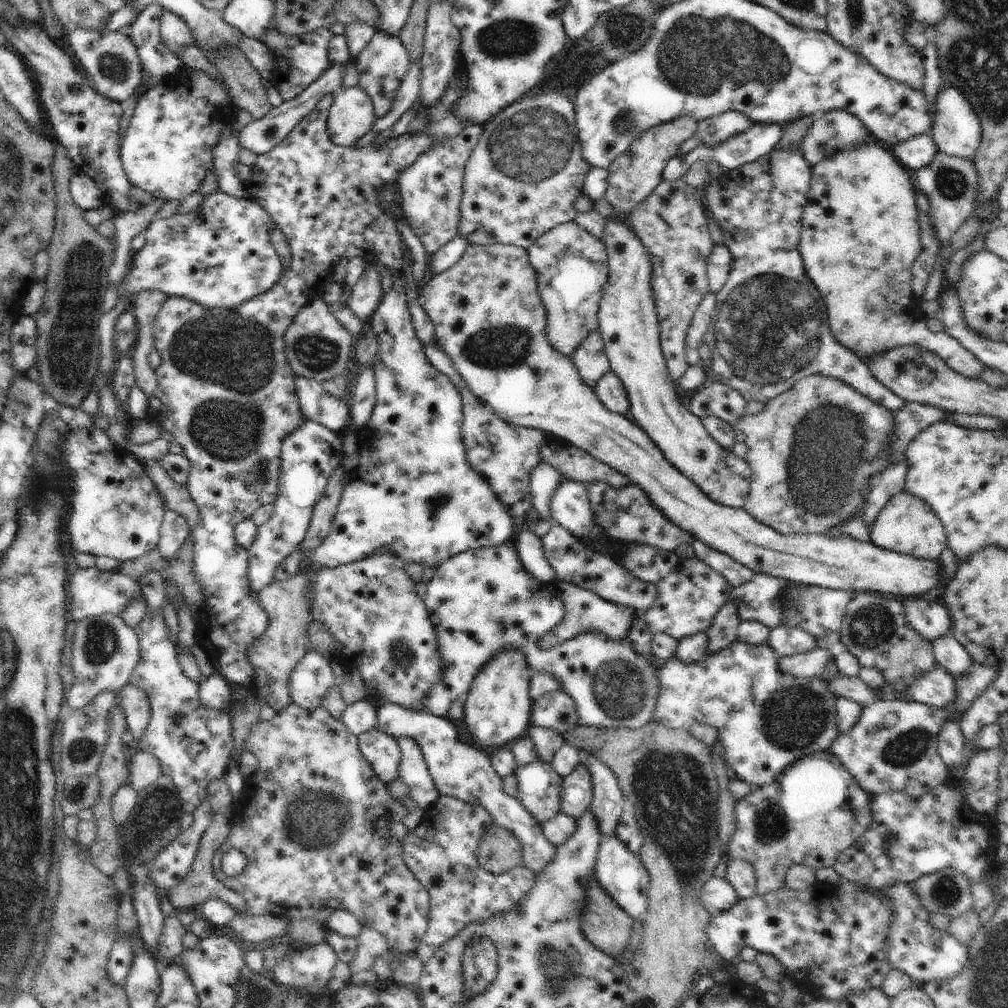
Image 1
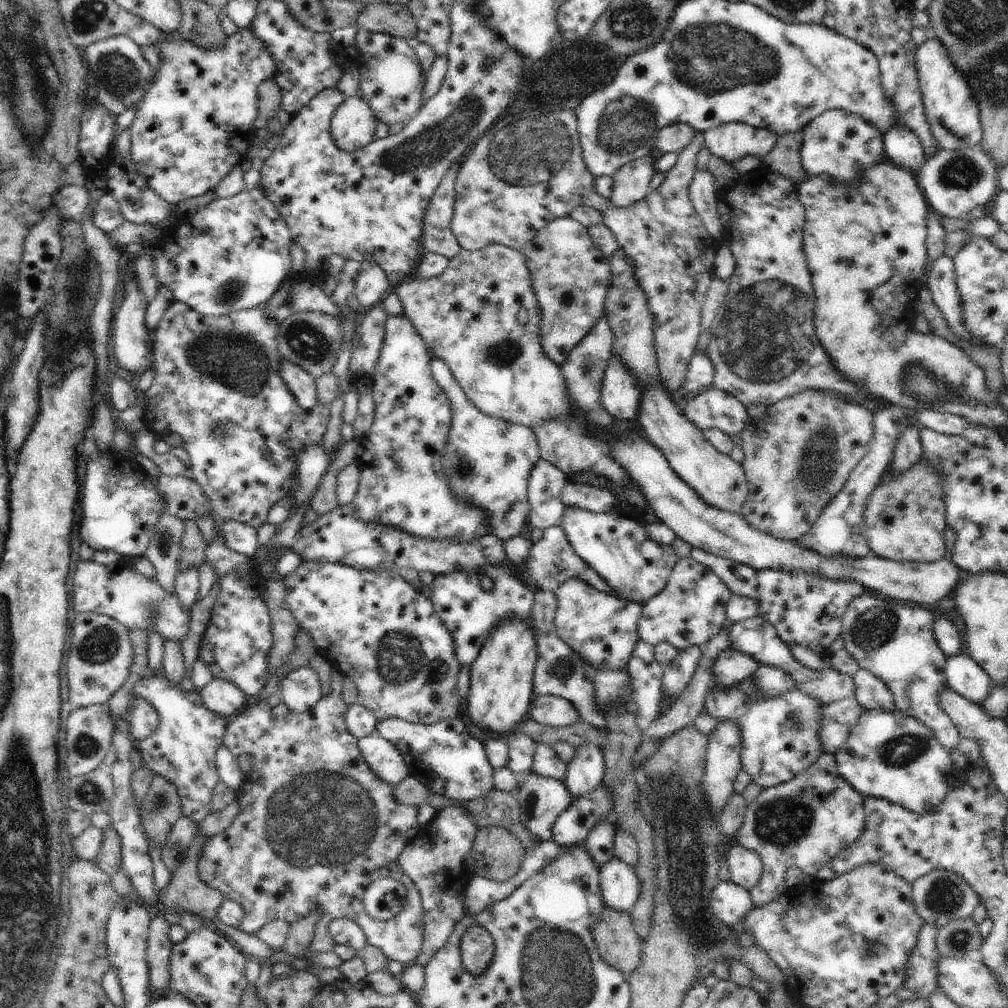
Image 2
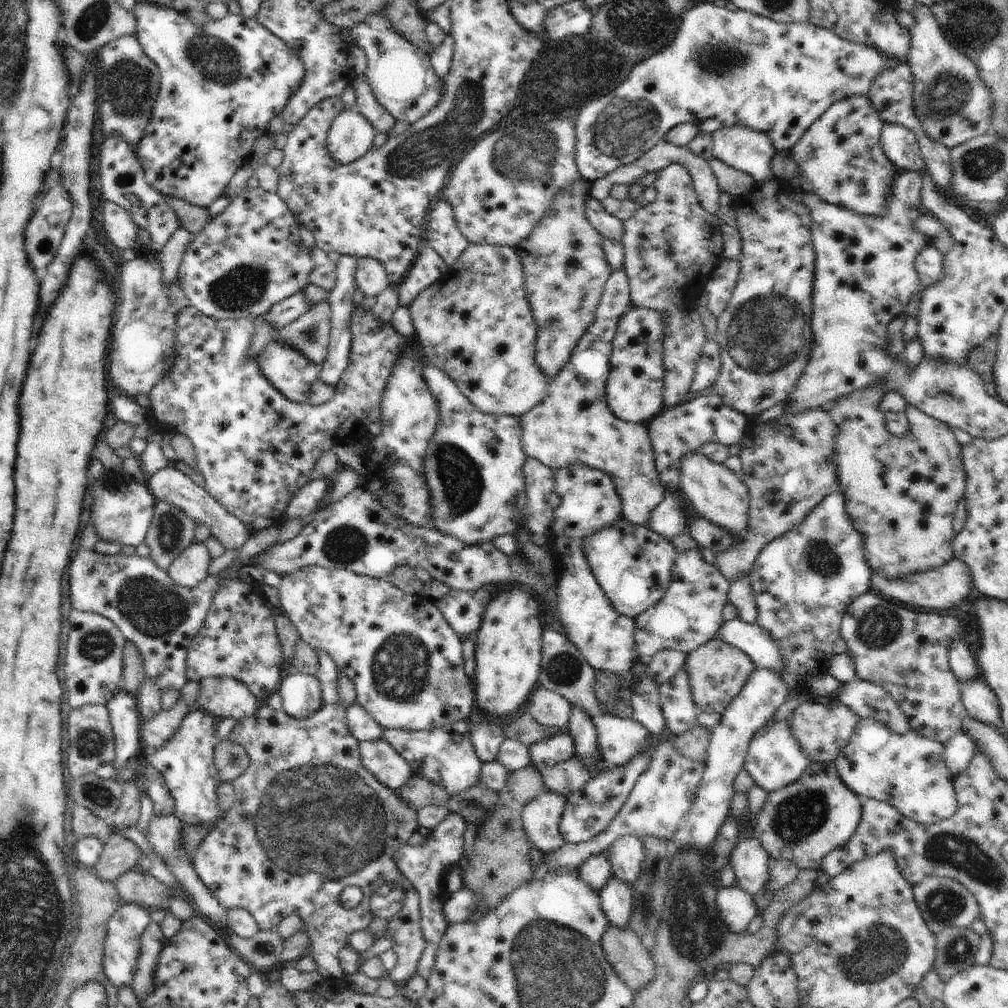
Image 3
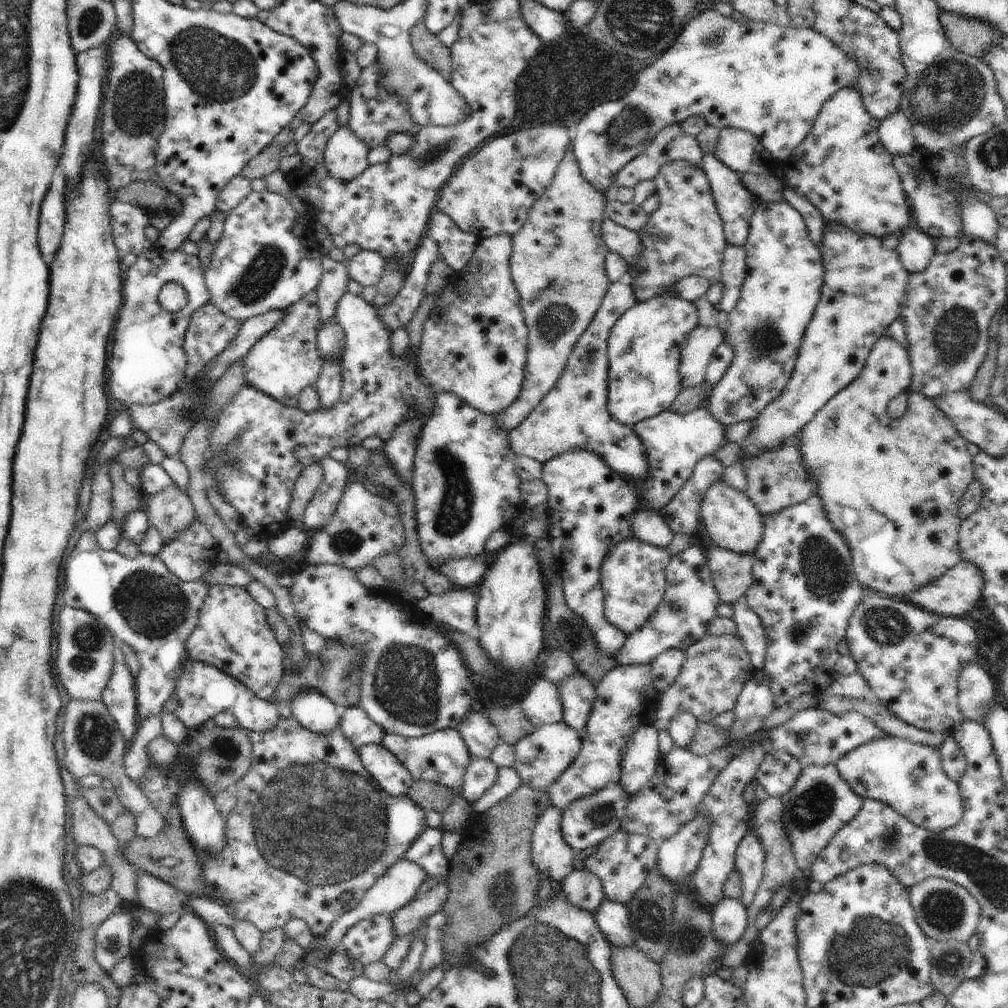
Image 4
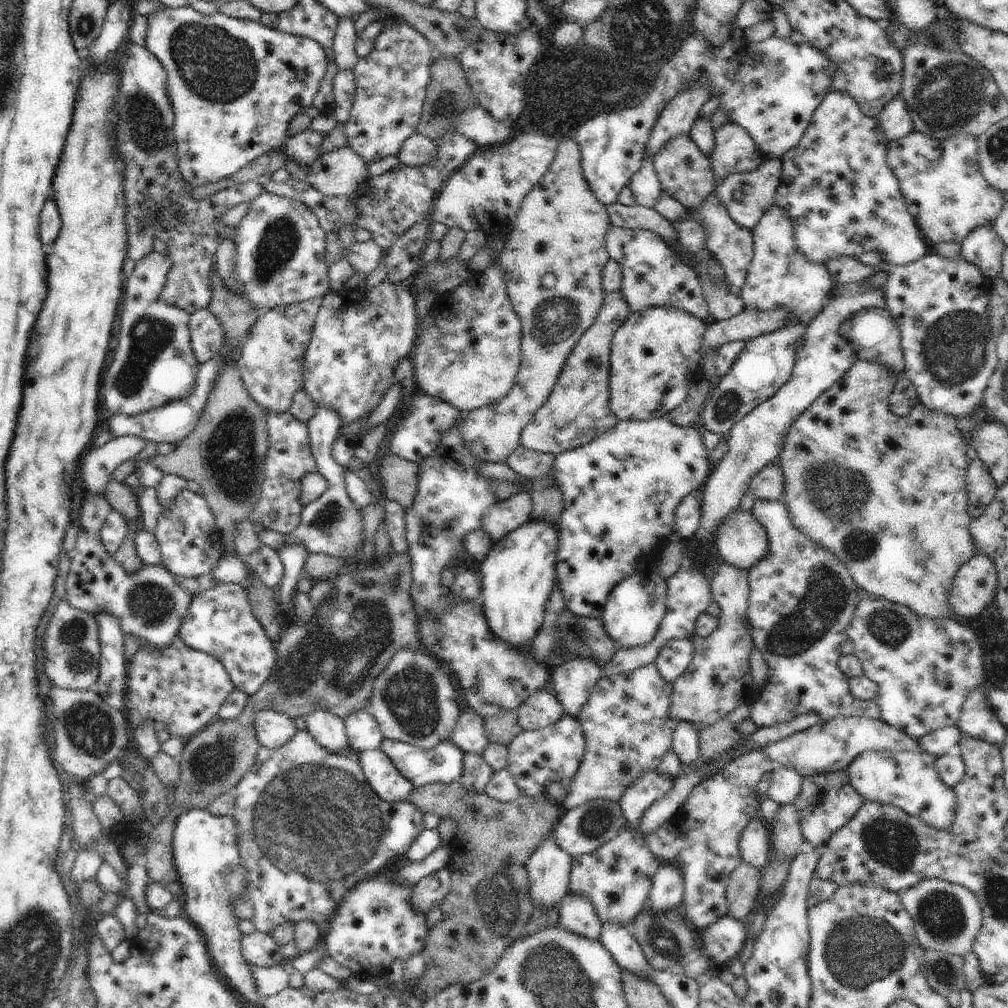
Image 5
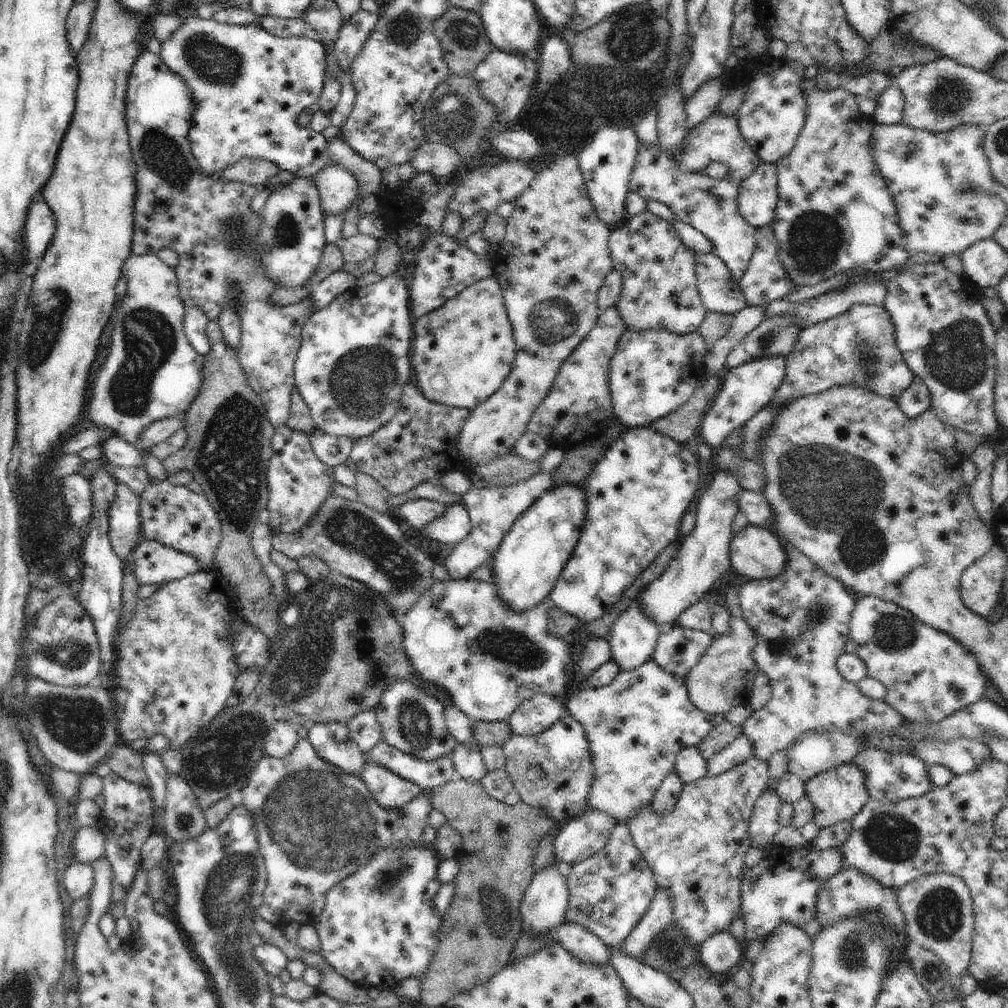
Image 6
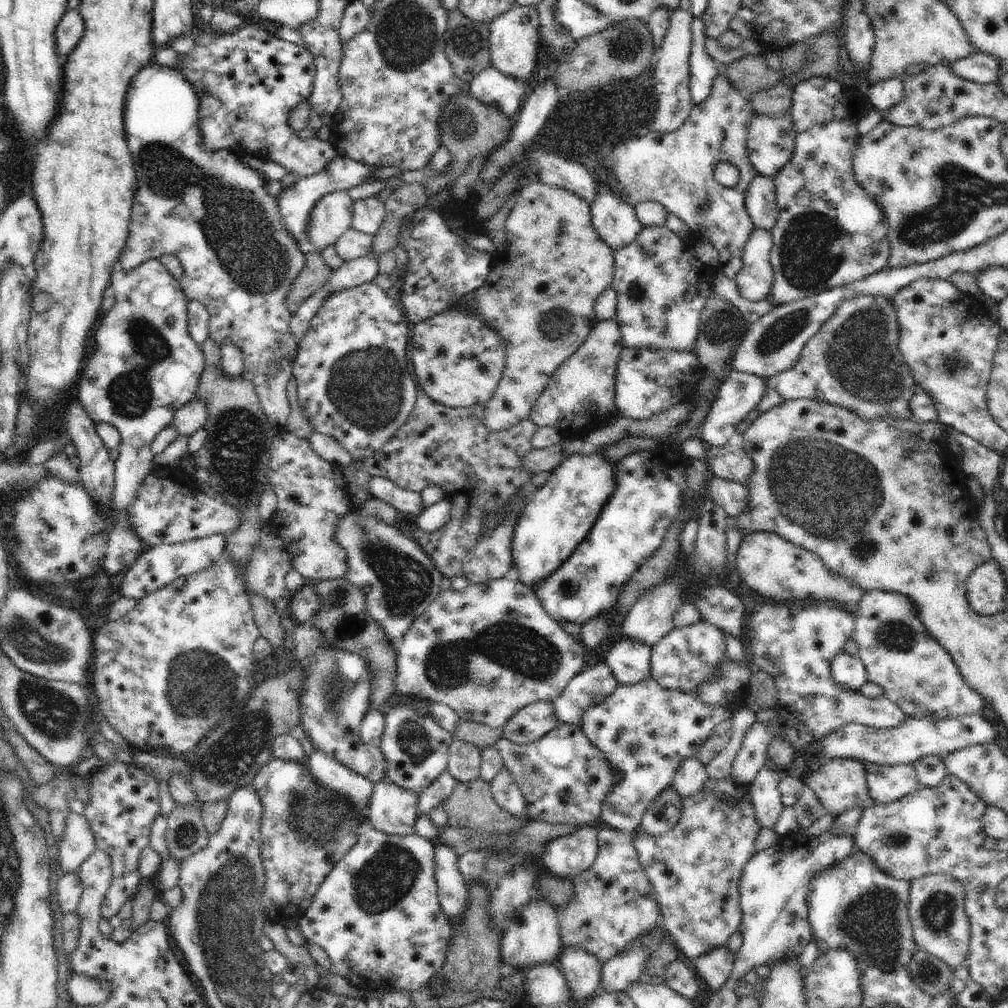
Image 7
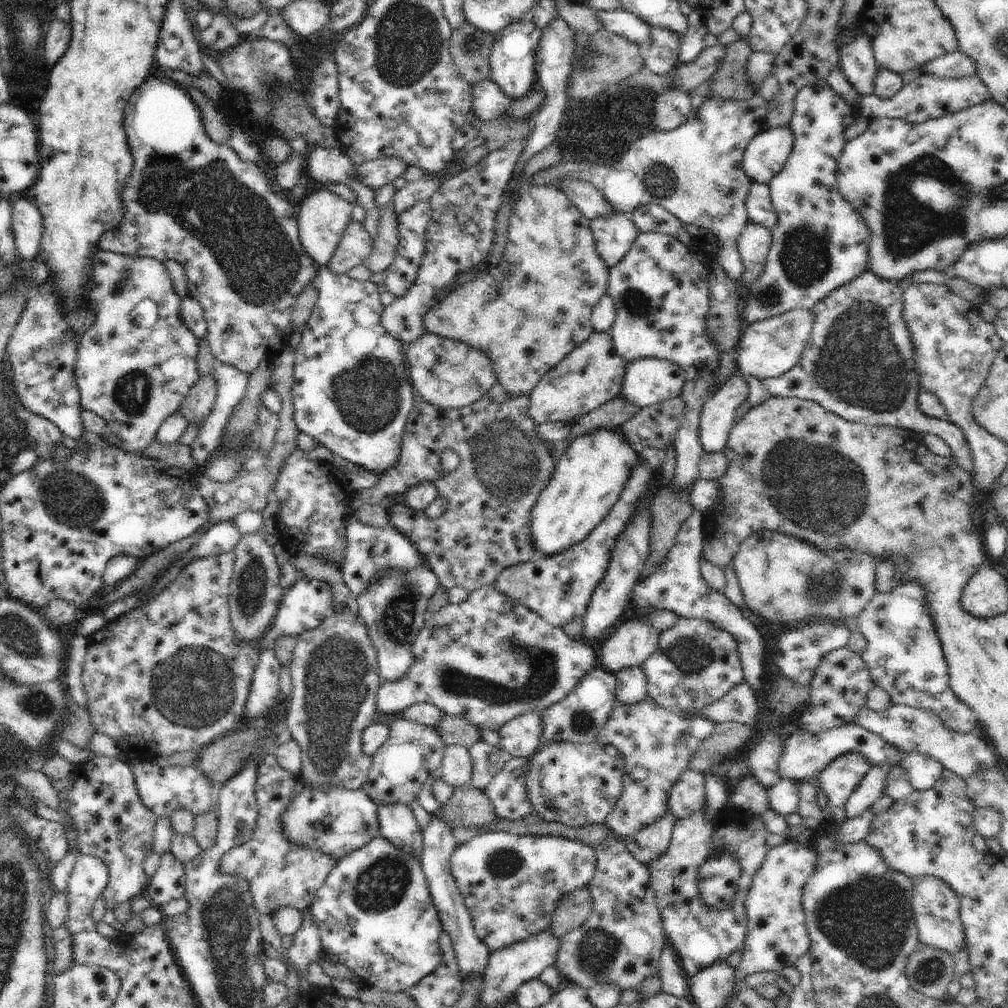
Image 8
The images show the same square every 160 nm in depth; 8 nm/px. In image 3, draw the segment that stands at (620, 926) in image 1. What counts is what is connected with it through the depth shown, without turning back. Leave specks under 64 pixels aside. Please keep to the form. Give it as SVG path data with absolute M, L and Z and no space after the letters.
M608 924L601 940L606 960L615 970L618 978L633 993L646 988L654 980L656 969L650 951L629 927L622 930Z

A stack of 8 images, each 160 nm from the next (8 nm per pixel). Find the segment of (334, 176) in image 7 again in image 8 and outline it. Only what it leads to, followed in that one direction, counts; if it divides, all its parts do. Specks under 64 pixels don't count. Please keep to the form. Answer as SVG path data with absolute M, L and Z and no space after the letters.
M390 157L362 163L354 170L354 179L377 191L381 186L391 183L394 178L403 176L409 164L402 159Z

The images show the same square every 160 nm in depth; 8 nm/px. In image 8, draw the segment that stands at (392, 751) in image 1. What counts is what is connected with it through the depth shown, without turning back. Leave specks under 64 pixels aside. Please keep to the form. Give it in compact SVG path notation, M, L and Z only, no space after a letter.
M397 804L377 807L380 835L398 848L420 859L423 851L423 830L409 805Z

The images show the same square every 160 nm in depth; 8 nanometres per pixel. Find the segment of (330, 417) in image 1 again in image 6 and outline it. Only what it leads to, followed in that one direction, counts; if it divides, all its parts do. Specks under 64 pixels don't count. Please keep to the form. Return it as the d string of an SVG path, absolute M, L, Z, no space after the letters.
M142 51L138 55L138 60L130 72L130 78L128 78L128 100L126 100L126 122L128 122L128 134L130 134L130 146L132 146L132 156L134 156L134 162L138 166L138 174L136 175L137 193L135 200L135 221L133 230L133 241L131 244L132 255L150 255L155 254L162 248L170 248L178 254L178 266L175 268L177 274L179 295L184 301L186 307L197 306L201 308L210 321L218 321L221 312L225 309L224 304L228 304L230 307L234 306L237 312L237 317L241 323L241 345L237 350L239 363L243 368L250 388L259 396L259 399L264 403L266 407L266 414L269 421L274 428L278 428L280 425L286 425L291 413L291 398L290 393L295 387L294 376L294 363L297 359L298 351L301 347L301 332L306 324L306 321L310 318L311 312L311 296L306 297L301 303L297 305L288 305L287 307L281 307L274 304L271 301L271 294L276 290L274 283L267 280L269 276L266 272L266 267L263 263L263 244L259 241L259 232L261 231L263 214L262 212L255 212L251 202L253 196L256 196L260 188L248 183L240 181L227 181L223 180L221 175L223 171L213 172L207 175L199 162L194 159L194 155L191 151L191 144L188 140L190 117L194 114L195 104L193 101L193 94L186 81L175 72L172 72L166 63L162 60L162 57L158 54L151 53L150 51Z

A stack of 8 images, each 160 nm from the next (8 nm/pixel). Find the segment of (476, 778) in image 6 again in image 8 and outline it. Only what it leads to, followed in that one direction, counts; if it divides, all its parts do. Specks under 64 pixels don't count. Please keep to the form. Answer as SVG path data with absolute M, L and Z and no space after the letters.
M462 745L446 746L439 766L441 779L454 789L471 782L472 761L467 748Z

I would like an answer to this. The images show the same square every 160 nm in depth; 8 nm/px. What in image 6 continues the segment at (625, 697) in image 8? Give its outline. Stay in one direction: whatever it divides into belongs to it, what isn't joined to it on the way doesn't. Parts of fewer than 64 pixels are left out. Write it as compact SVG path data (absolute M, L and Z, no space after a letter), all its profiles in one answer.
M639 598L631 602L631 605L616 619L611 634L608 638L611 648L612 660L619 666L620 672L633 671L653 660L653 654L658 637L662 631L642 611L639 606Z

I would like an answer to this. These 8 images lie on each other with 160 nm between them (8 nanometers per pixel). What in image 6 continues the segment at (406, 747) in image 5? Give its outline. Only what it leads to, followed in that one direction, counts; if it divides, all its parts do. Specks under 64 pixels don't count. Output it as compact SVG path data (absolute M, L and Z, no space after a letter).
M380 740L364 754L370 763L399 774L402 778L416 783L422 790L436 789L456 778L455 768L449 756L425 761L400 752L384 740Z

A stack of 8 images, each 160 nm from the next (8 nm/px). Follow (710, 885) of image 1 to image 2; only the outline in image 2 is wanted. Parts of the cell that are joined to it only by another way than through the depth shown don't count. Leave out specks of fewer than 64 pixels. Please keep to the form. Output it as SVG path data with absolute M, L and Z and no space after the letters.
M722 880L711 892L710 904L716 918L731 929L742 925L748 913L755 907L749 890L732 881Z

